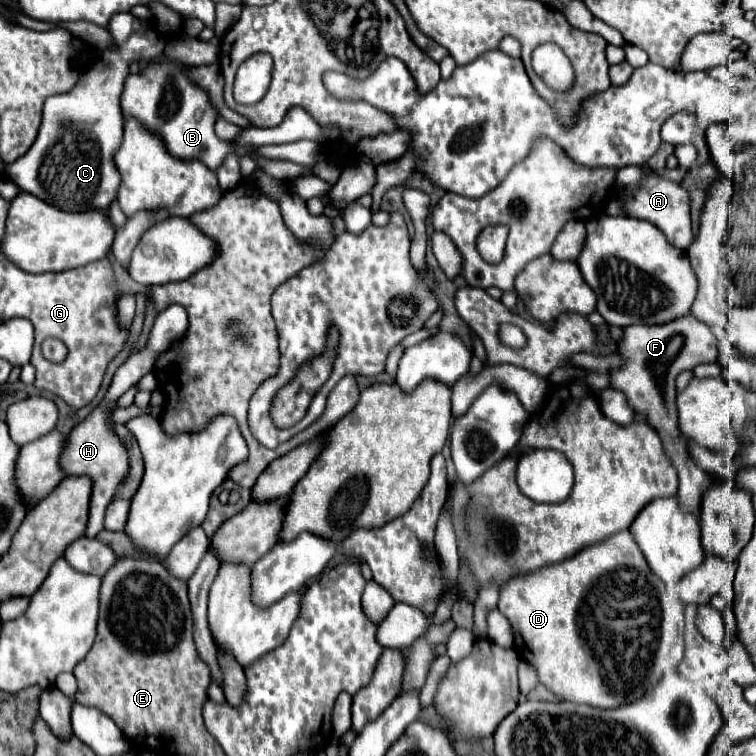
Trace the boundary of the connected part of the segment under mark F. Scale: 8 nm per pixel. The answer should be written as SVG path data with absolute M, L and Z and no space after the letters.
M695 316L681 318L679 322L669 322L667 326L629 326L625 328L625 338L619 348L625 358L625 366L611 372L611 386L627 392L631 396L631 406L637 414L645 414L649 424L659 432L663 446L677 468L679 490L677 498L687 512L699 514L699 502L705 484L711 484L709 476L691 460L685 442L677 430L677 406L675 406L675 378L683 370L691 370L697 364L717 360L717 338L711 334L709 326L699 322Z

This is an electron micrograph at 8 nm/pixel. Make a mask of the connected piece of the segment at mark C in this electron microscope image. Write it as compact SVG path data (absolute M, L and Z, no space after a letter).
M130 12L118 13L115 18L111 18L109 32L115 38L115 48L105 50L99 56L99 60L93 62L93 66L87 72L83 72L83 78L79 78L79 82L75 84L71 92L47 98L45 108L43 108L43 122L41 122L35 144L23 158L19 158L19 162L7 164L7 176L21 190L65 212L93 212L93 210L99 210L105 214L109 212L109 206L115 200L115 194L121 182L121 174L115 166L115 154L123 142L123 124L125 124L121 108L119 108L123 78L129 74L131 62L159 58L165 48L165 40L159 38L151 22L135 18Z

